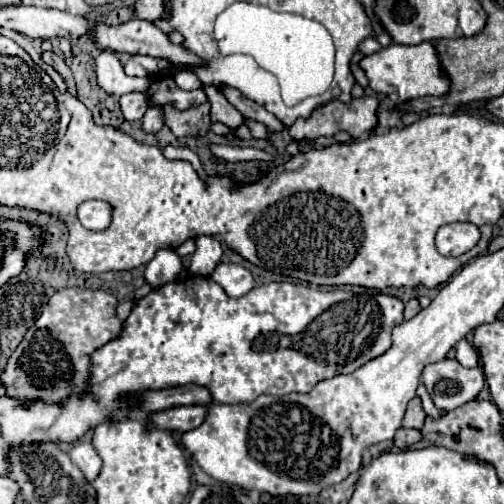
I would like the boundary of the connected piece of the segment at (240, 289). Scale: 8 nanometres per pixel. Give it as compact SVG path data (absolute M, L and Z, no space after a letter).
M230 262L218 264L212 274L212 280L218 282L224 288L224 292L232 298L240 298L254 288L252 274L244 266L230 264Z

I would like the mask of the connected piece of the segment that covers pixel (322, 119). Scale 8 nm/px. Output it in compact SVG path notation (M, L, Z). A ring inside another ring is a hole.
M374 96L352 98L348 104L332 100L314 108L308 118L298 118L290 126L290 136L294 140L314 140L318 136L334 136L338 130L346 130L350 136L358 138L376 126L376 108L378 100Z

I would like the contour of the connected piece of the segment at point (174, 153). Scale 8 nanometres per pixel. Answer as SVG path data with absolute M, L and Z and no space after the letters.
M166 146L164 148L164 156L168 160L186 160L186 162L190 162L192 168L196 170L196 174L200 176L200 180L206 180L206 172L202 170L198 156L190 148L186 148L186 146Z

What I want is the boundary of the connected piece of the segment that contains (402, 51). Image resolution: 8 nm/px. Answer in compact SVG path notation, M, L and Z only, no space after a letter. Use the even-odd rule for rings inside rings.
M422 42L416 46L390 44L386 48L382 48L380 52L364 56L360 60L360 68L366 72L368 86L376 94L396 92L402 102L410 100L410 98L422 98L422 96L440 96L440 94L448 92L448 78L444 78L444 74L440 74L440 64L438 64L432 42Z

